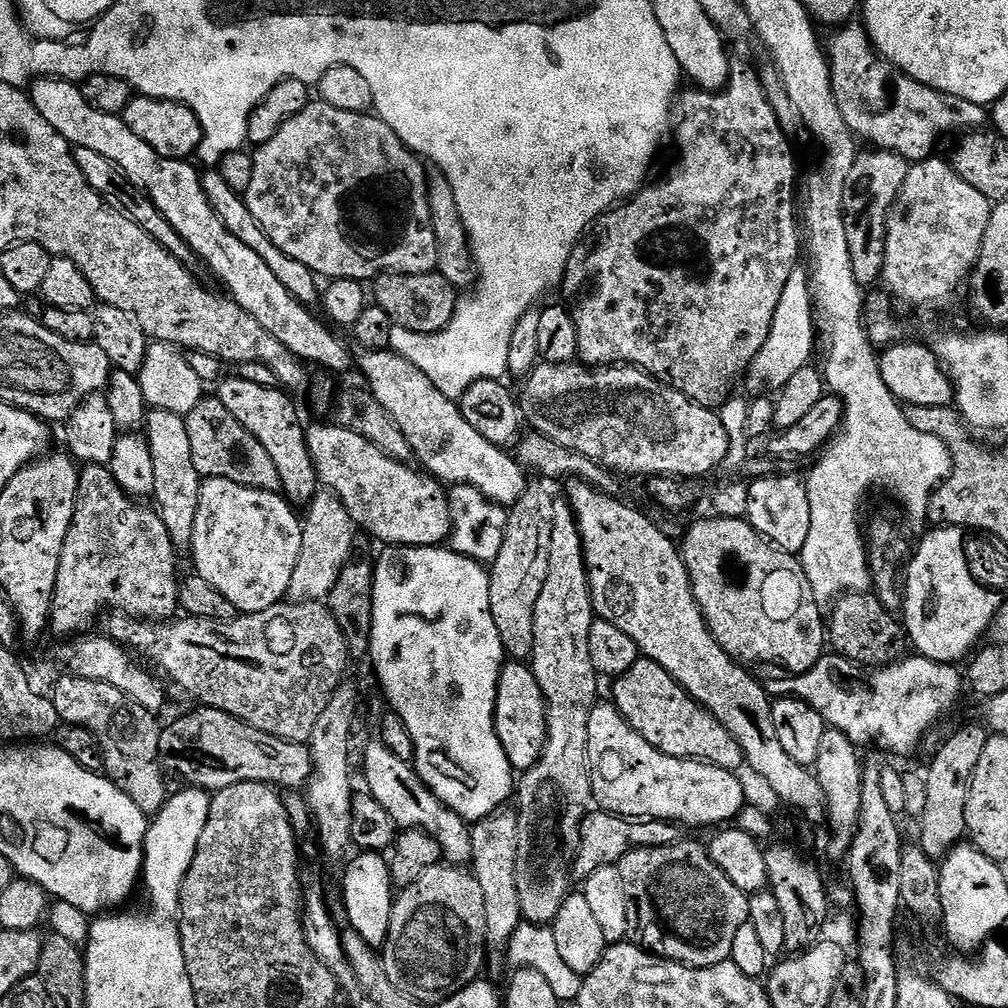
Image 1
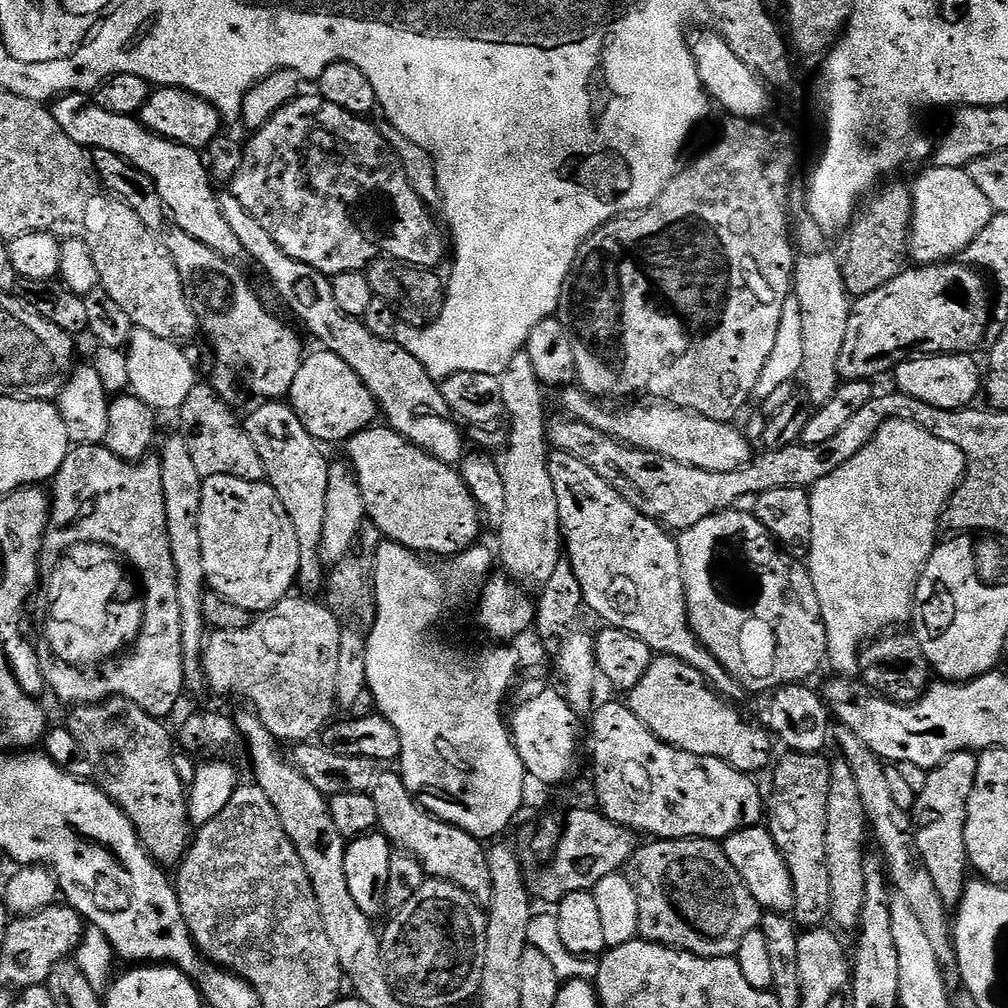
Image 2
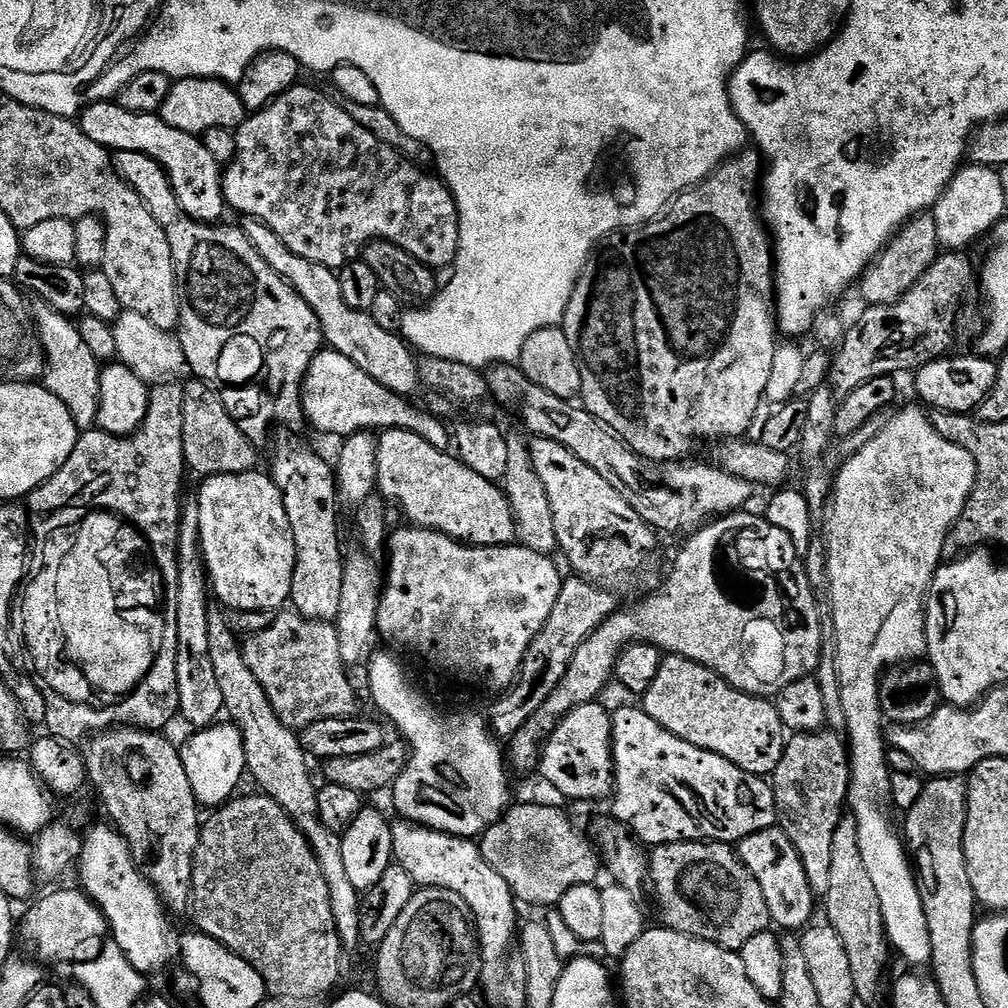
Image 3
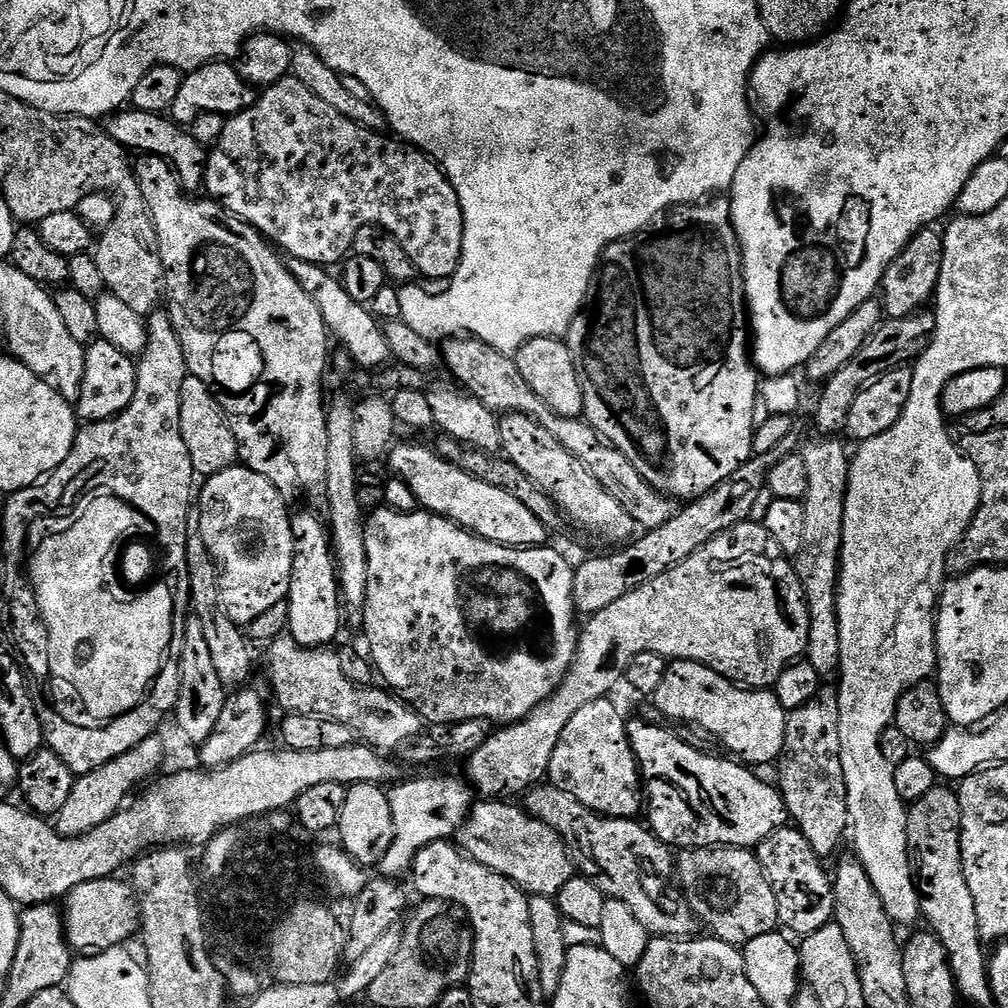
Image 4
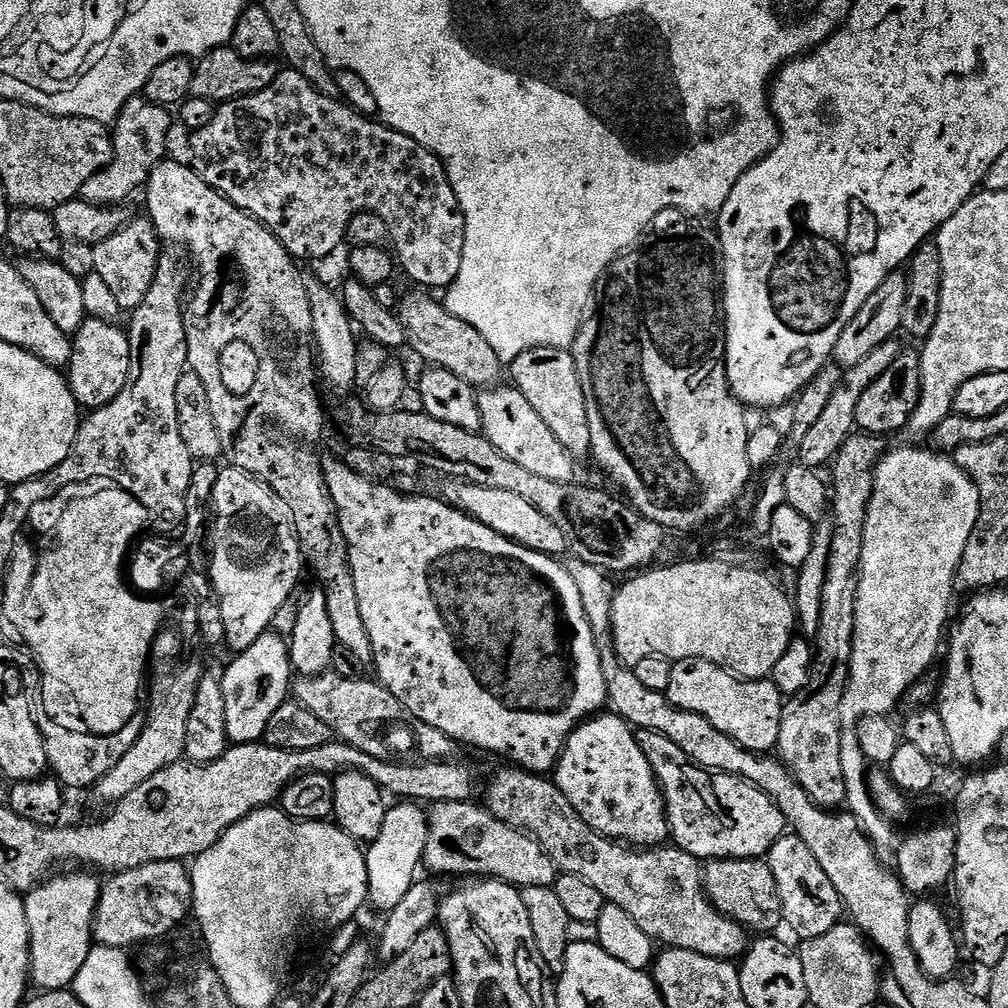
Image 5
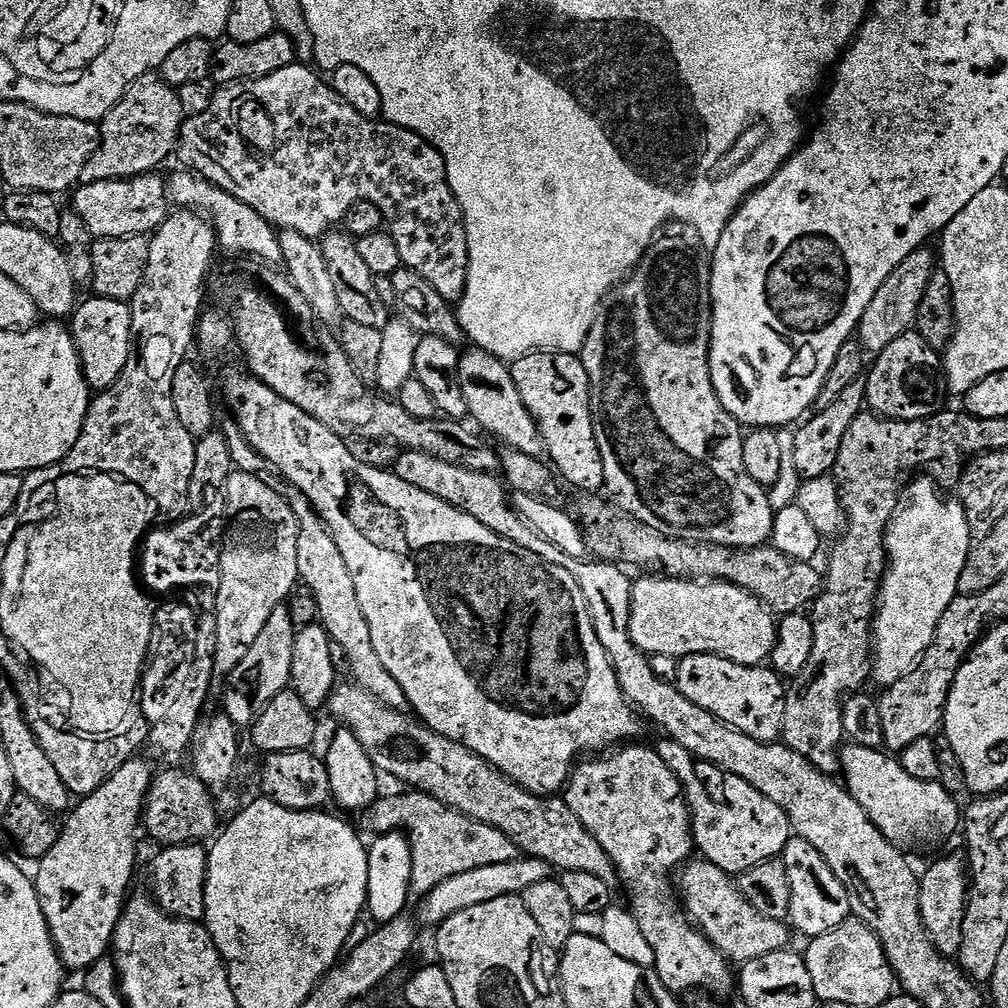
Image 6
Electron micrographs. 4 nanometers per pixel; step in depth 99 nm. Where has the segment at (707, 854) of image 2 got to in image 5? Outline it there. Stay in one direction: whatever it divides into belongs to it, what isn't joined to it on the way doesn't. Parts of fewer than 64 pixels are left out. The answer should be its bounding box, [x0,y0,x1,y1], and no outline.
[702,859,784,934]

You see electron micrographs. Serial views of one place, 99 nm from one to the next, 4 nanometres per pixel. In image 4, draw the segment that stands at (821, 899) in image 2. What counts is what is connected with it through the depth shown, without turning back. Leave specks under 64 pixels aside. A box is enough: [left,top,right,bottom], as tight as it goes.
[778,702,850,858]

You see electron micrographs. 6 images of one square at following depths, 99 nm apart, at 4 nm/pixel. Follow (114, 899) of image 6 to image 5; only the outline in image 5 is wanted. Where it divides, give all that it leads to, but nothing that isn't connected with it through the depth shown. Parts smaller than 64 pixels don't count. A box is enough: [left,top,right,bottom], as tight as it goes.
[24,870,102,992]

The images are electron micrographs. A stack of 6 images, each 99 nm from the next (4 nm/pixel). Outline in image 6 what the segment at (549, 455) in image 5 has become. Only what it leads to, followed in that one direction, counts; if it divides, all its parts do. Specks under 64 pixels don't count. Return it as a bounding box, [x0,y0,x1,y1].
[458,346,544,457]

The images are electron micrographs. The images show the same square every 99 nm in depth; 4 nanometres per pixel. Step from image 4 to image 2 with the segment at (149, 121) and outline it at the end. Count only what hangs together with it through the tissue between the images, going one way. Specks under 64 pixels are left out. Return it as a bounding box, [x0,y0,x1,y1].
[50,94,242,261]

